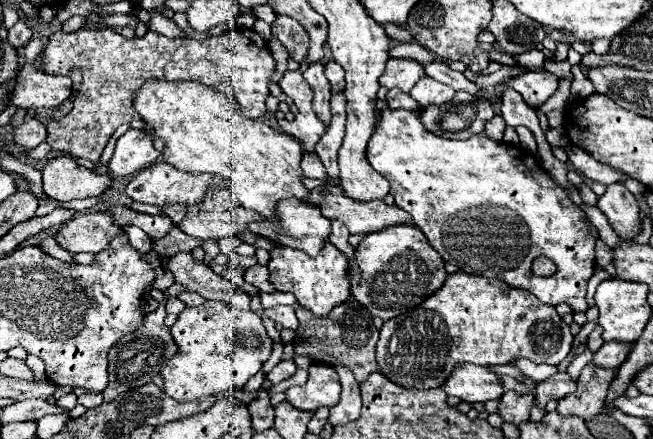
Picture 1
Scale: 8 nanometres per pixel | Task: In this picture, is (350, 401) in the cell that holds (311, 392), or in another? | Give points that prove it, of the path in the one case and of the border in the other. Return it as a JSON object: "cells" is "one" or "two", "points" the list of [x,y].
{"cells":"two","points":[[329,408],[335,407],[340,402],[341,383],[339,380],[338,372],[335,370],[335,368]]}

